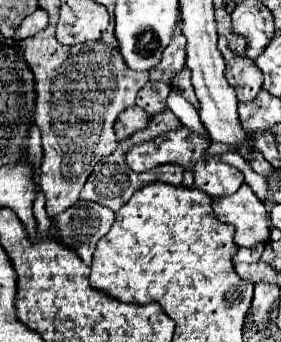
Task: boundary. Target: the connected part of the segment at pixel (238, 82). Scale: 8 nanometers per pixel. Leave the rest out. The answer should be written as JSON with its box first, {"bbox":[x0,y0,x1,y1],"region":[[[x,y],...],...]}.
{"bbox":[219,36,263,102],"region":[[[219,36],[219,52],[223,54],[227,64],[227,70],[225,70],[227,82],[235,88],[239,102],[251,102],[259,94],[263,84],[263,76],[259,68],[253,64],[253,60],[233,54],[227,48],[227,40],[223,36]]]}

